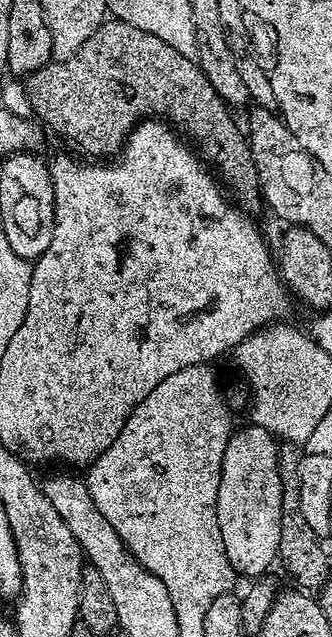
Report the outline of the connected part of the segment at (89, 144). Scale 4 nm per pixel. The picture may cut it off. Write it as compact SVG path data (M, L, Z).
M106 18L99 29L95 29L95 33L83 41L75 57L67 57L67 61L62 63L49 62L43 69L32 72L31 77L24 80L24 85L34 116L48 130L50 127L66 135L71 142L78 143L89 154L86 156L116 156L138 123L152 118L160 119L187 137L188 142L215 172L216 178L227 188L236 206L249 213L253 213L257 206L262 206L259 173L255 173L255 161L251 161L249 141L246 132L242 128L240 131L236 121L229 116L230 106L219 97L219 93L215 93L200 65L171 49L167 41L159 41L155 33L143 33L143 29L135 29L135 25L124 23L121 19Z

